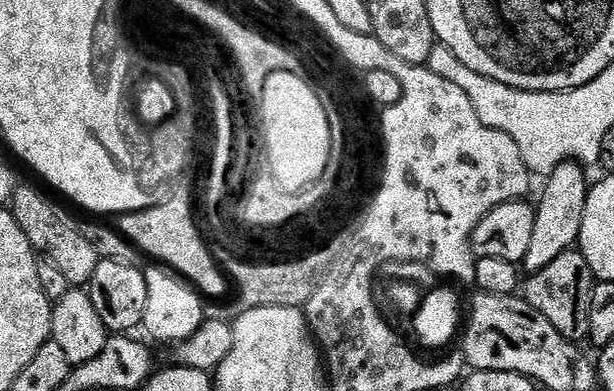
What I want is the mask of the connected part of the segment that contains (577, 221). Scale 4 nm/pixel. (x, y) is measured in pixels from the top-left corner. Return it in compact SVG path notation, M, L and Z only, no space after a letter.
M565 161L545 178L546 190L543 191L542 198L536 201L534 210L536 227L532 227L528 255L524 255L520 263L527 274L536 273L542 267L548 267L552 259L557 259L559 255L564 255L564 251L577 246L580 227L584 223L584 207L588 192L585 172L587 173L587 170L579 162Z

